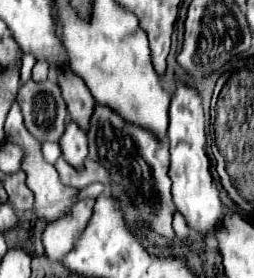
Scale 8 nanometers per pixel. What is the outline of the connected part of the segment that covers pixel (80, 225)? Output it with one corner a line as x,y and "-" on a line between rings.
83,200
73,206
69,214
47,226
47,230
43,232
43,244
49,260
61,260
73,248
73,242
77,242
77,238
87,228
87,222
93,214
93,206
95,200

